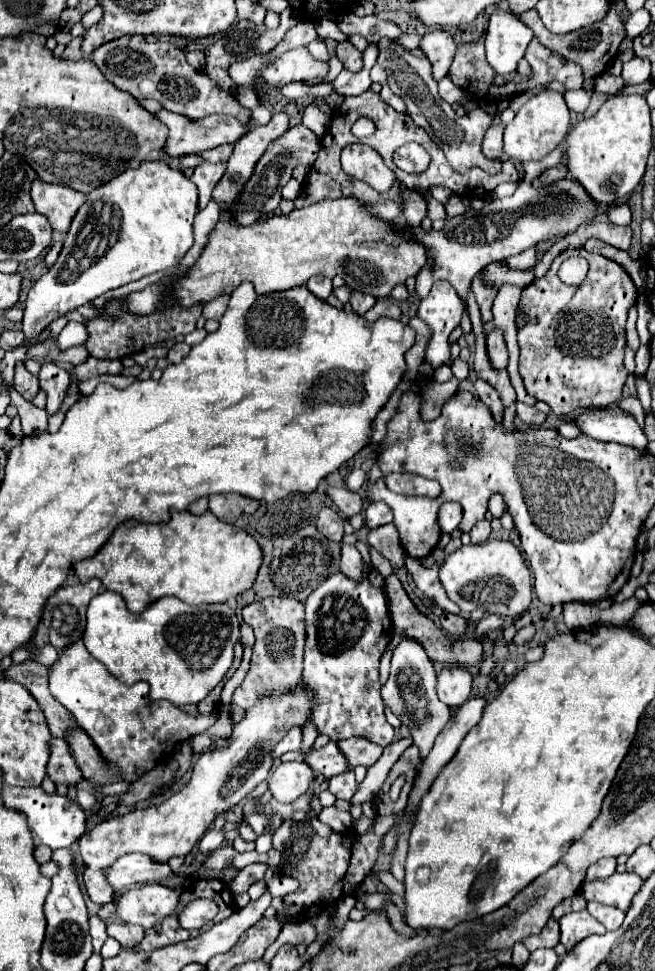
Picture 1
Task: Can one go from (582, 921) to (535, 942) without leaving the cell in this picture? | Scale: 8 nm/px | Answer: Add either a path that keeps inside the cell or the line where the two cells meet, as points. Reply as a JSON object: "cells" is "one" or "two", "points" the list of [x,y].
{"cells":"two","points":[[559,921],[561,932],[560,943]]}

